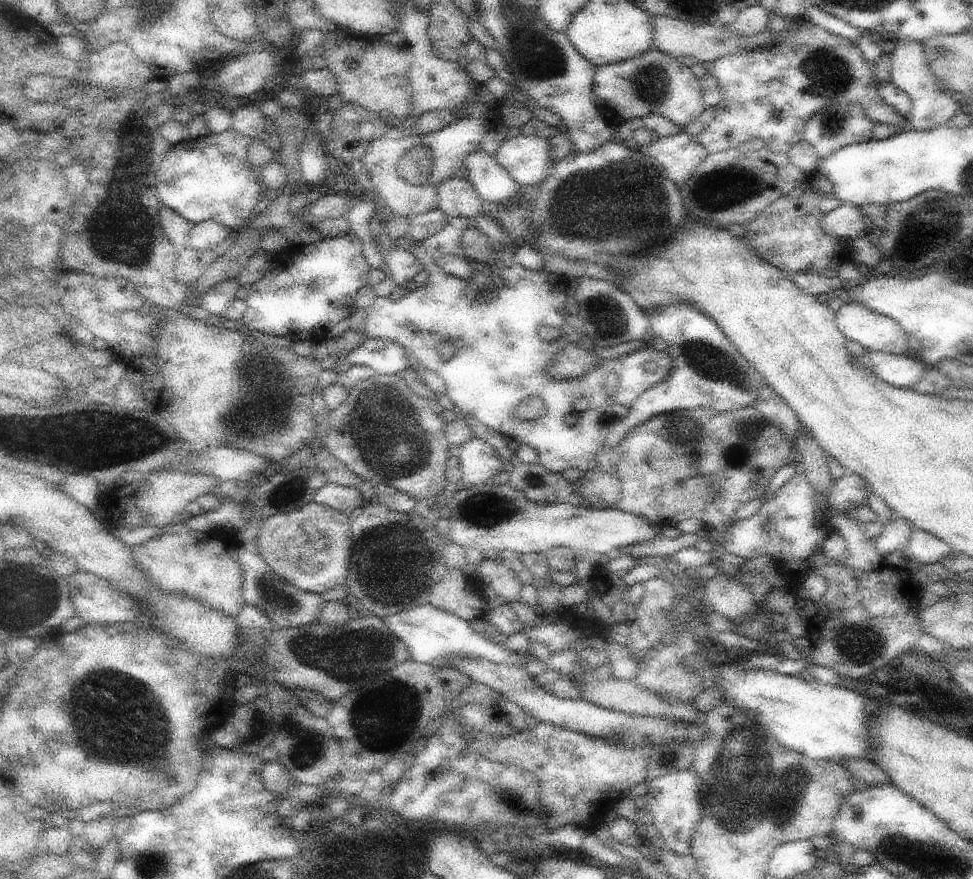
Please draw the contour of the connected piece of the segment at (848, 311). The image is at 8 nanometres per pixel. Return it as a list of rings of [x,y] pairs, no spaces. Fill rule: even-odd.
[[[856,301],[844,303],[835,312],[835,323],[848,341],[856,341],[868,351],[880,351],[895,355],[912,353],[908,347],[908,334],[896,320]]]

